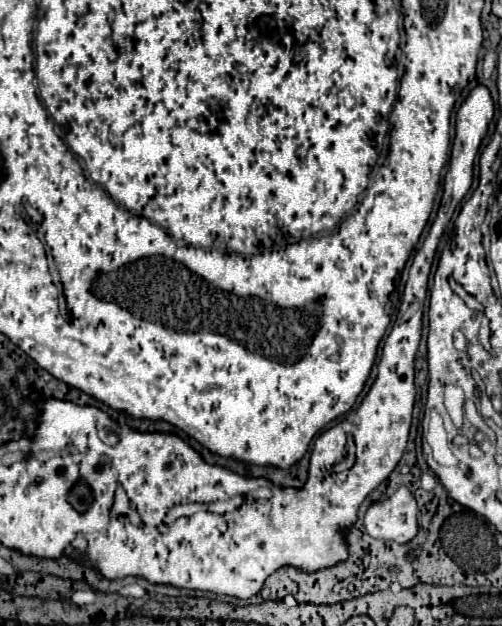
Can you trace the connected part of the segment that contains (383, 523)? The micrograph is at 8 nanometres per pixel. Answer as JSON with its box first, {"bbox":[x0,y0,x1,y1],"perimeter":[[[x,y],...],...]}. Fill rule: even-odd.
{"bbox":[365,487,417,544],"perimeter":[[[399,487],[389,499],[369,505],[365,529],[375,539],[405,544],[417,535],[417,513],[417,503],[411,491]]]}

